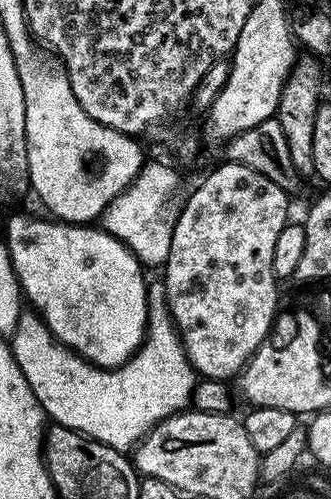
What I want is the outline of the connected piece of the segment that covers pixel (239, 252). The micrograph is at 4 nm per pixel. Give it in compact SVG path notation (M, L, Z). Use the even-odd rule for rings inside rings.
M221 162L221 167L216 167L196 188L192 191L192 196L184 203L184 208L179 208L178 214L175 216L172 225L172 244L170 245L170 253L168 254L168 262L162 268L162 281L166 285L166 293L168 294L168 304L170 311L174 313L174 321L176 328L180 334L180 340L184 343L184 351L188 354L188 359L197 376L204 379L216 379L228 381L232 375L239 376L244 370L244 366L251 359L252 355L262 345L262 341L268 338L268 332L272 329L272 323L276 320L278 314L278 306L280 295L276 292L276 284L278 278L274 271L274 245L278 242L278 235L282 233L282 229L290 221L288 215L288 199L289 192L284 191L274 181L270 181L270 177L262 177L262 173L258 173L254 169L250 169L241 163Z

